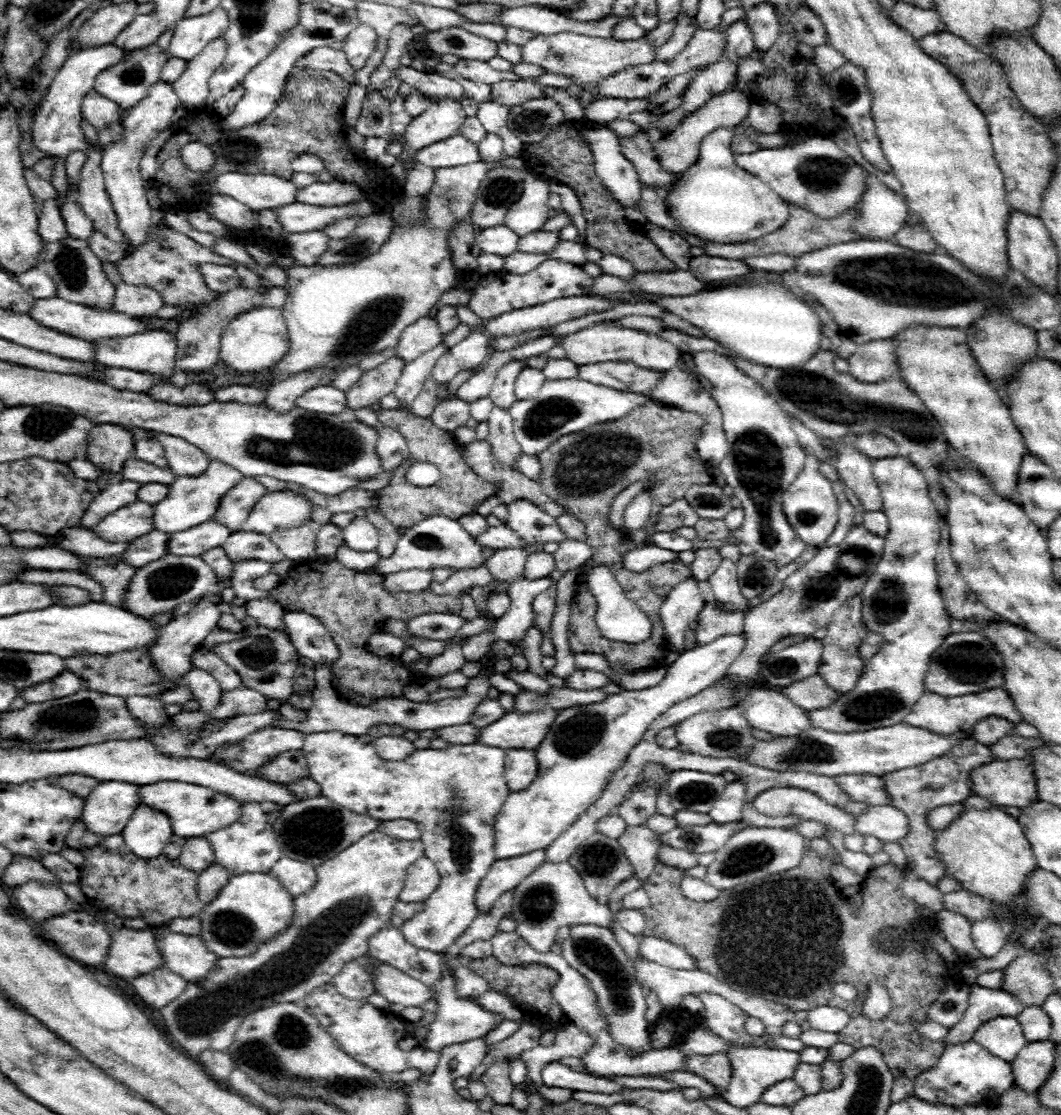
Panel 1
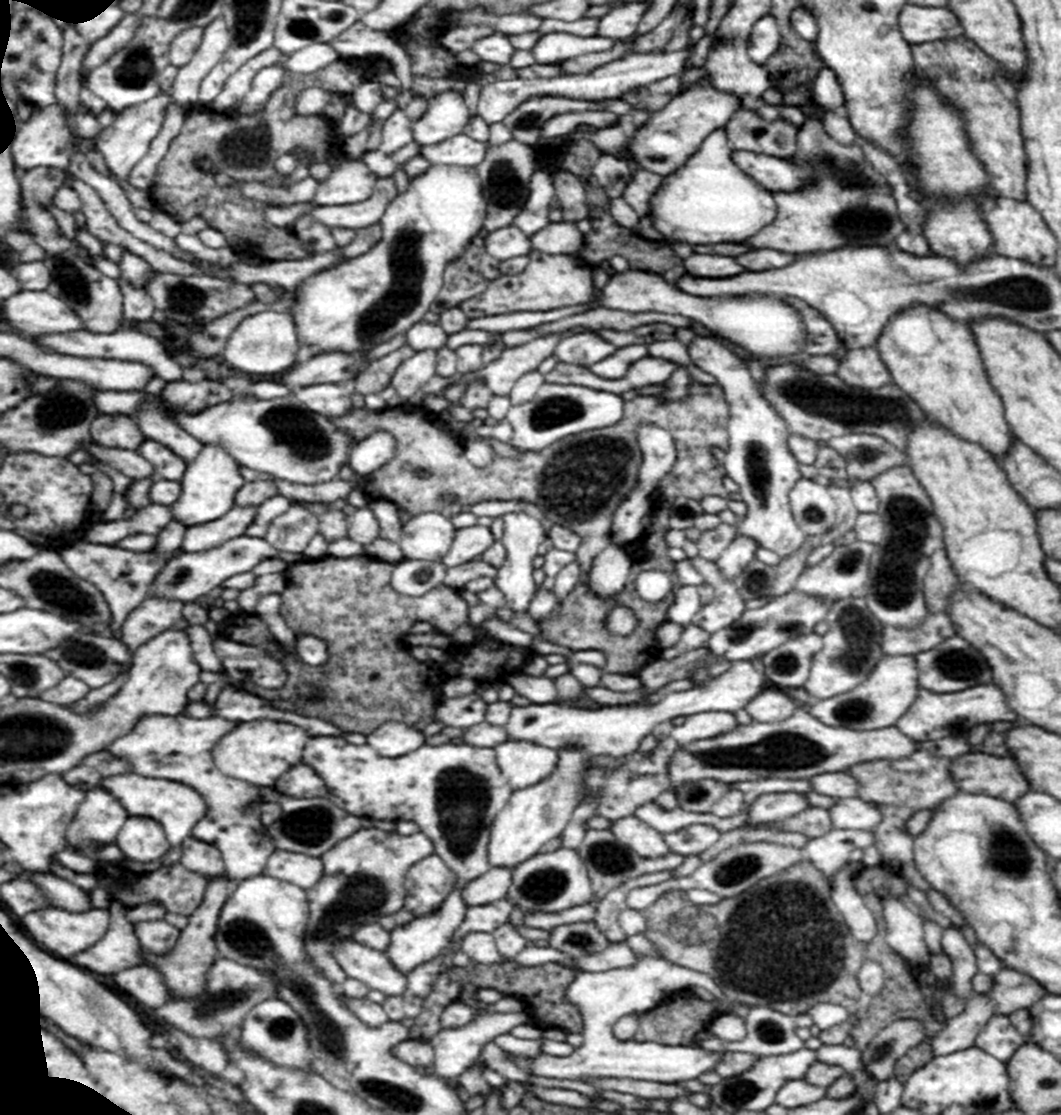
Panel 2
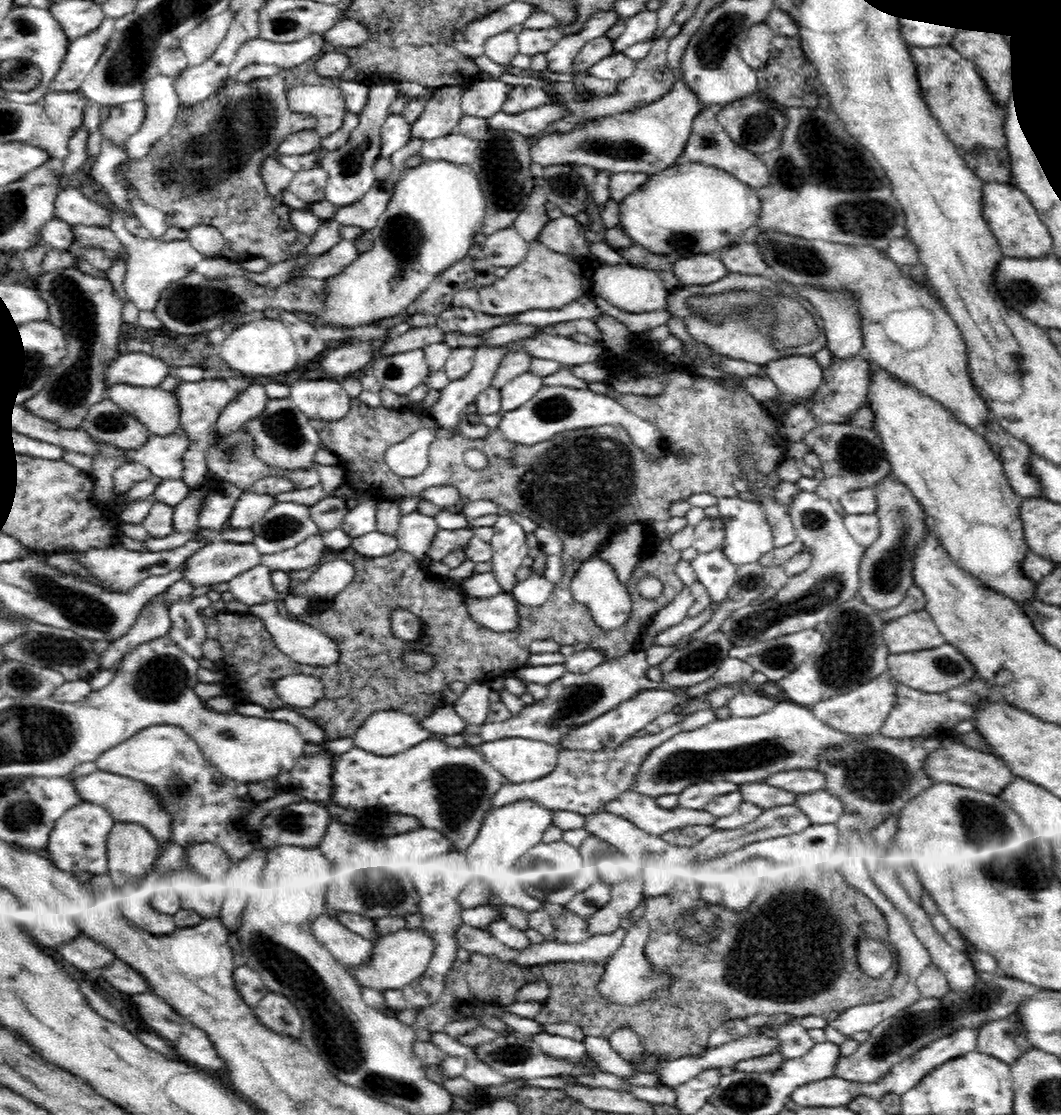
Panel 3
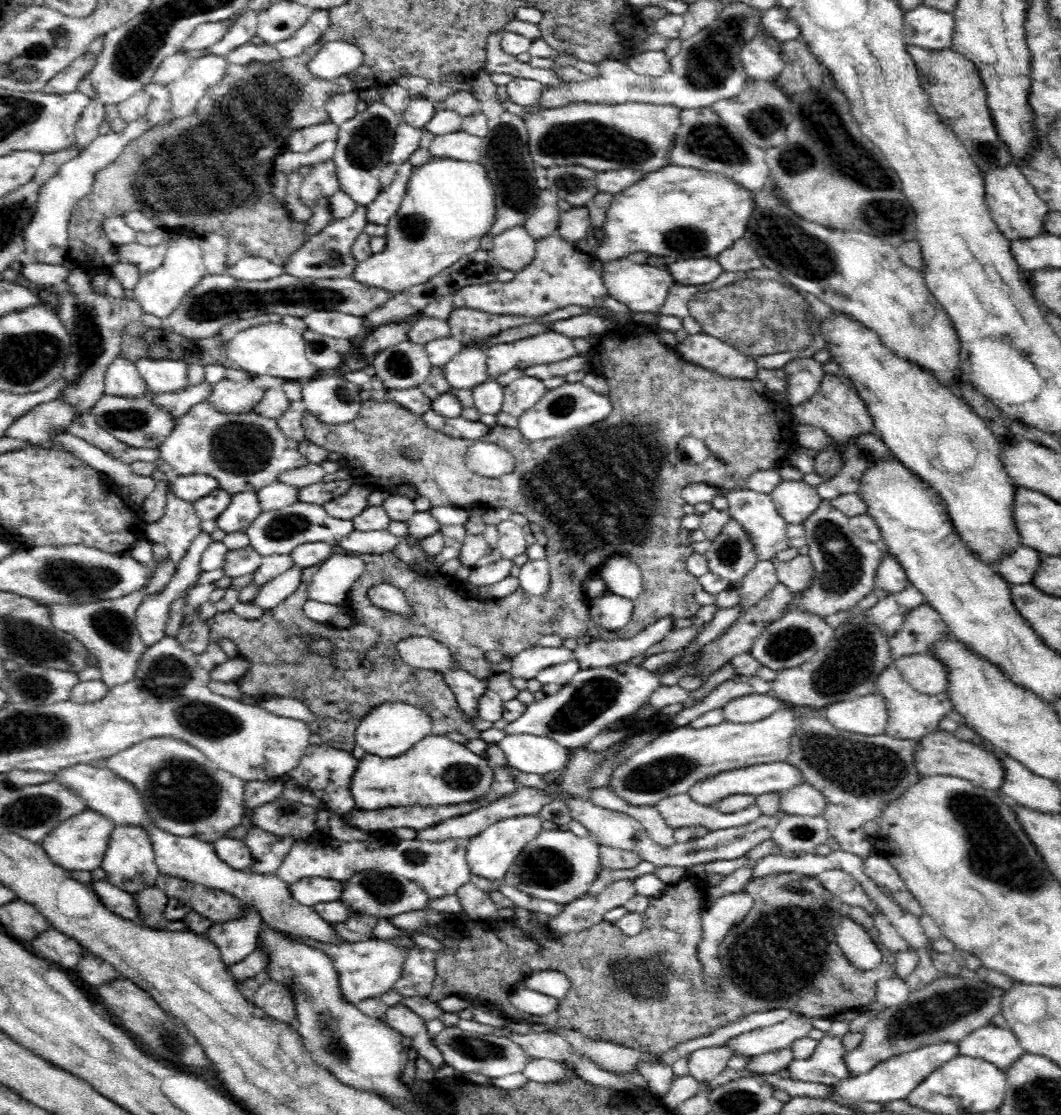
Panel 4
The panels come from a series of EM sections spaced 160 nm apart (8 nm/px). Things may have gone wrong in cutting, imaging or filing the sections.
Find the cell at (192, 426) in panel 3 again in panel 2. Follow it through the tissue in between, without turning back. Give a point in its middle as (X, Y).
(195, 397)

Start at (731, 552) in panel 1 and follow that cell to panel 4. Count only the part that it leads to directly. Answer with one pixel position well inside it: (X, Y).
(755, 513)

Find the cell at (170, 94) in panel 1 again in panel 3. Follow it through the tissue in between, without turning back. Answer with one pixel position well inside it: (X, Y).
(124, 120)

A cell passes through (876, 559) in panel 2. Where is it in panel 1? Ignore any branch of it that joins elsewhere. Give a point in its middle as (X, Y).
(901, 602)

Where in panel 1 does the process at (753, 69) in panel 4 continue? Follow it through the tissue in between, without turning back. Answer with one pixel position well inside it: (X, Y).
(763, 20)

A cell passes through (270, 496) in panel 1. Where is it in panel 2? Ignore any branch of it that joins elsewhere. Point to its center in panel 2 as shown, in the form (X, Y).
(273, 507)

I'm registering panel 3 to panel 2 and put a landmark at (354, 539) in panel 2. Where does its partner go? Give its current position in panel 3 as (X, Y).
(347, 539)

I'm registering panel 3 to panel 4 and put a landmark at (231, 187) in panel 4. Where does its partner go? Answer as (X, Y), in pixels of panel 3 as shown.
(224, 187)

